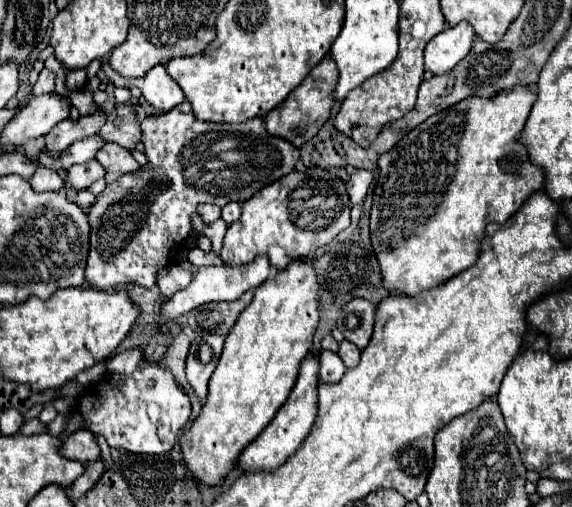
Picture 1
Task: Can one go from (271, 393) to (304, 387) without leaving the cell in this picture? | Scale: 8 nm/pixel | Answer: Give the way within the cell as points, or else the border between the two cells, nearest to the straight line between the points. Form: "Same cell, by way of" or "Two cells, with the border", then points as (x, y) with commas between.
Two cells, with the border (250, 444), (264, 430), (264, 427), (270, 423), (278, 409), (284, 404), (288, 395), (290, 395), (290, 391), (298, 376), (300, 363), (310, 353)

